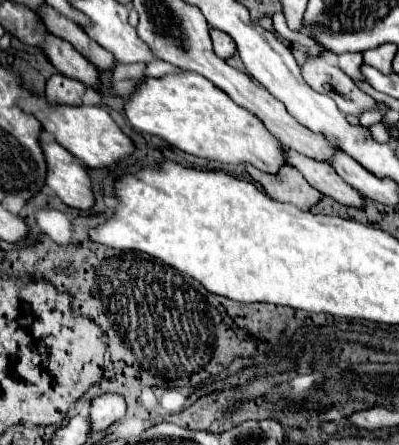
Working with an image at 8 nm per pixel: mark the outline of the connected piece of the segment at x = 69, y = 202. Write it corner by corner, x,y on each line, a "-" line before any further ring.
42,142
42,148
48,162
46,184
58,194
58,198
66,206
90,210
96,198
92,190
92,180
82,162
76,156
72,156
66,148
62,148
58,142

